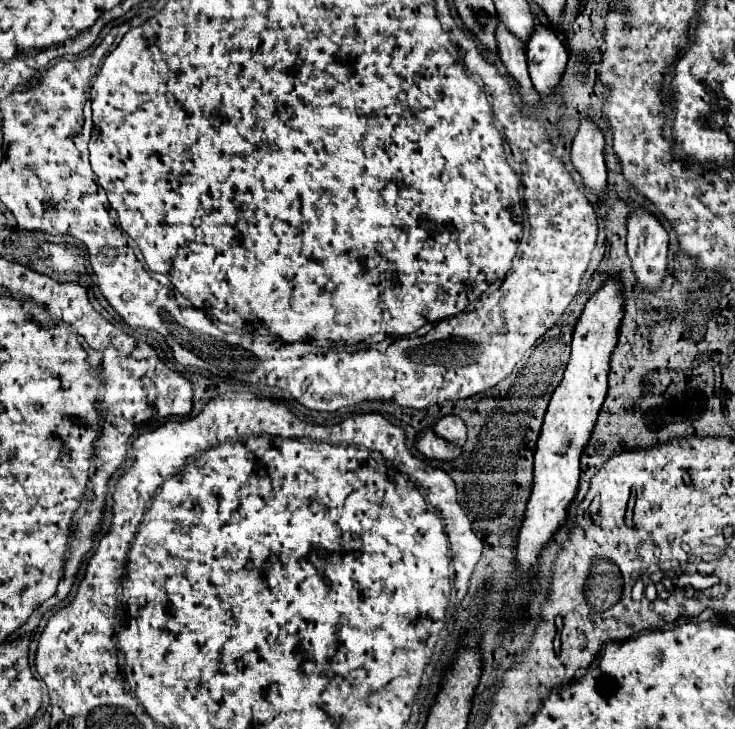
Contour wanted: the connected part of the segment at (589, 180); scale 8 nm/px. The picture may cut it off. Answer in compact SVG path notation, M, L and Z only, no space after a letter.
M589 113L587 117L581 119L579 131L573 139L571 161L575 169L581 173L585 185L591 187L595 193L601 193L607 185L603 147L605 147L603 131L597 127L595 121L591 121Z

